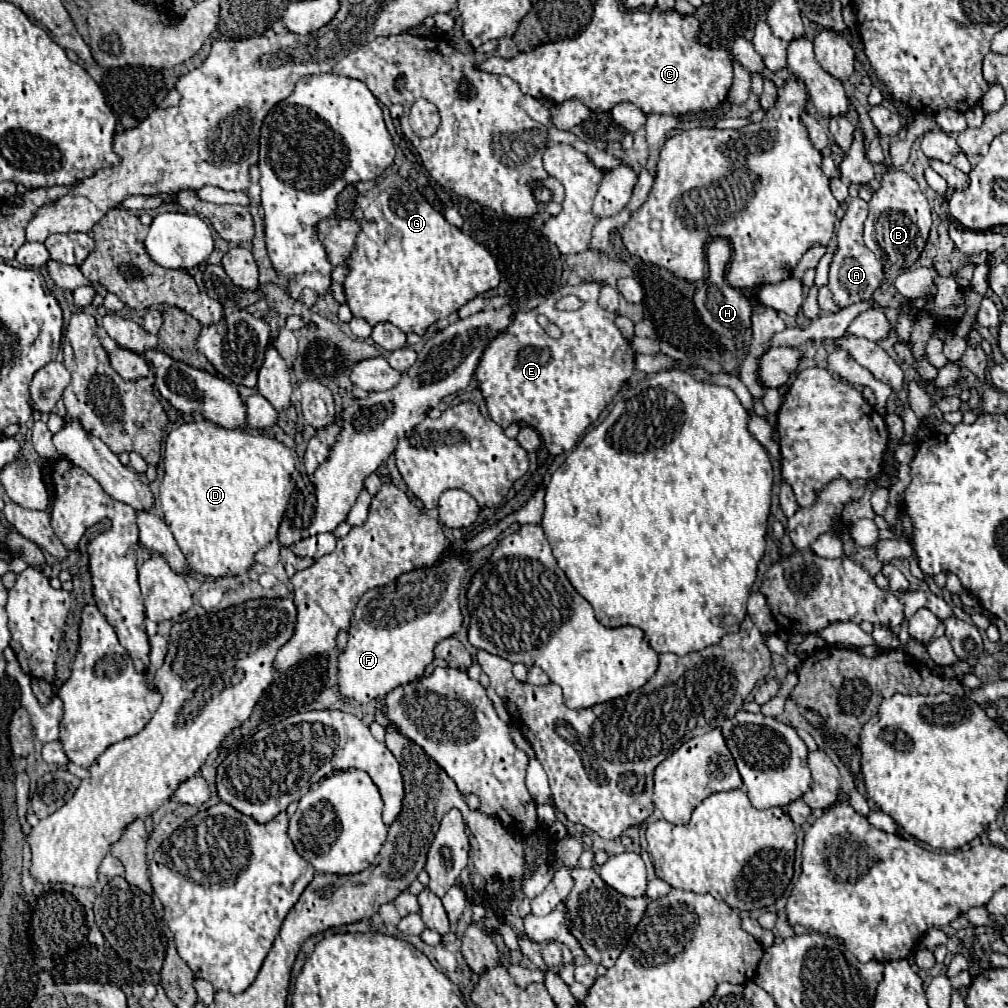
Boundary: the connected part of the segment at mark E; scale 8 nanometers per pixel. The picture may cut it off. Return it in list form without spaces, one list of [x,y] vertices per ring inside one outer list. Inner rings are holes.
[[[597,282],[565,286],[541,306],[517,312],[507,332],[487,346],[475,370],[491,418],[501,428],[513,422],[533,426],[551,454],[563,454],[575,448],[585,428],[599,418],[635,368],[635,352],[613,324],[617,314],[603,310],[597,302],[599,290],[601,284]],[[567,294],[579,296],[583,306],[575,312],[557,310],[555,304]],[[539,314],[545,314],[561,328],[561,338],[547,336],[537,324]]]

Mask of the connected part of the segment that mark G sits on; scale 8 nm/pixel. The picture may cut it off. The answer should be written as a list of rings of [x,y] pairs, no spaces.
[[[399,174],[383,178],[373,190],[357,196],[357,208],[353,216],[367,224],[367,228],[363,228],[363,232],[357,236],[357,246],[349,256],[349,274],[343,288],[353,316],[367,320],[371,326],[379,322],[391,322],[403,332],[415,332],[423,336],[433,322],[447,318],[475,296],[499,286],[501,274],[487,248],[449,224],[443,214],[437,212]]]

